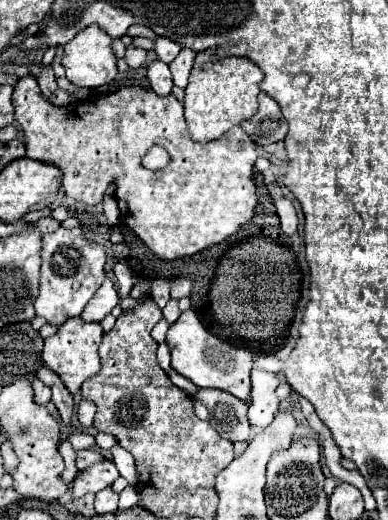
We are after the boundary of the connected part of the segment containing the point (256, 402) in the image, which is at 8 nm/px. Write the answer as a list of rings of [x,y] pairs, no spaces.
[[[254,369],[250,381],[252,381],[252,391],[250,391],[250,405],[248,405],[248,421],[256,429],[266,429],[272,423],[274,413],[280,405],[274,393],[278,387],[278,379],[272,373]]]

